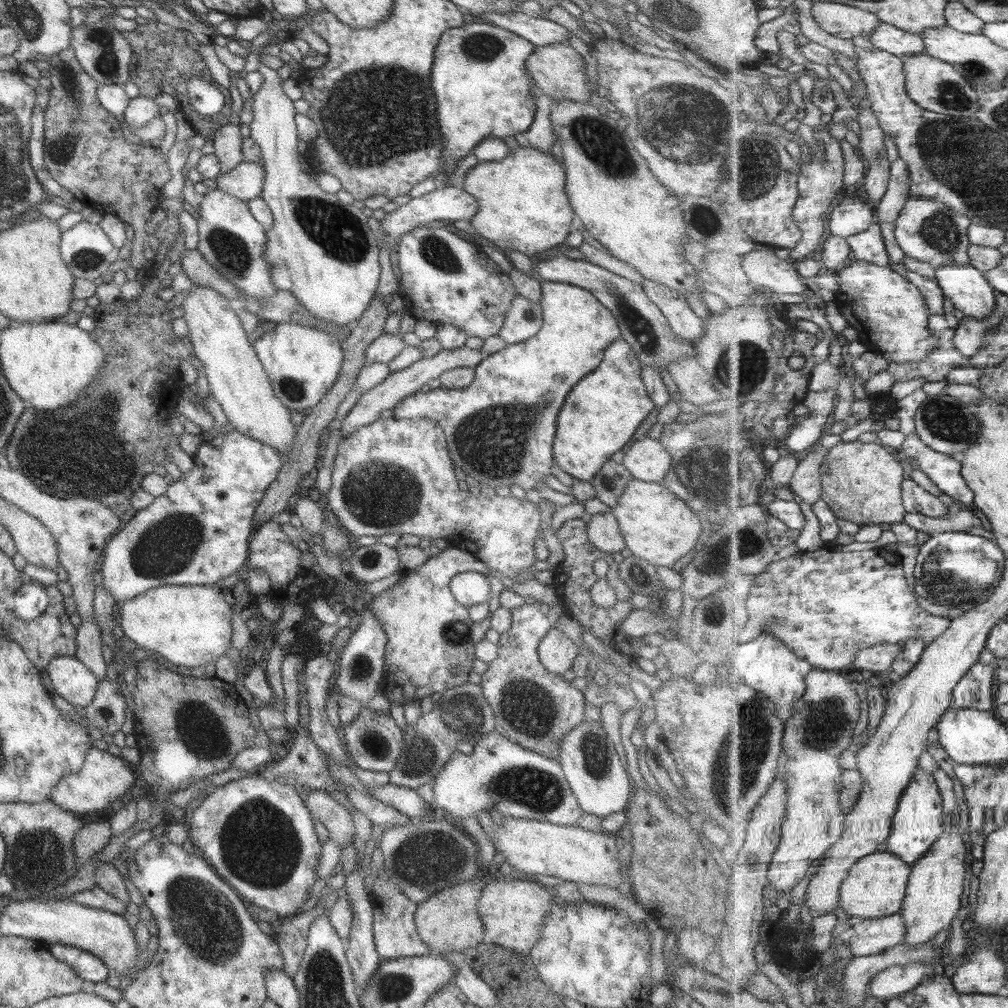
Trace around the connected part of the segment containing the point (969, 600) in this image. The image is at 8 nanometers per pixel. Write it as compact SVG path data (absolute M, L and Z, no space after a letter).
M967 531L934 533L924 542L916 558L916 593L946 607L965 612L991 598L1005 571L1004 550L994 537L983 532Z

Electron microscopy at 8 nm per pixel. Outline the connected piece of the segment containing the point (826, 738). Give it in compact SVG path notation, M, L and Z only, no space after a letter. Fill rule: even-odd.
M813 668L806 676L806 691L795 703L793 716L786 720L782 746L786 753L787 821L782 842L768 870L770 893L790 891L797 886L811 864L839 843L845 831L846 813L839 804L843 770L839 757L854 743L859 722L861 696L848 676L839 671Z

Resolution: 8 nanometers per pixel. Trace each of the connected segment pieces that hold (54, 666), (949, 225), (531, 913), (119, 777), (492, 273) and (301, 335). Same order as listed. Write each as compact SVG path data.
M58 656L49 660L43 670L47 672L53 692L71 706L84 707L92 699L98 680L83 664L73 664Z
M910 195L895 224L896 239L907 255L932 264L936 270L951 263L966 265L970 263L968 250L972 242L967 231L972 221L943 201Z
M487 878L481 887L479 900L477 900L477 915L479 915L479 921L481 921L483 934L482 934L482 942L485 944L492 944L497 945L498 947L512 950L513 952L527 954L528 950L534 946L535 941L539 938L540 928L542 927L543 918L545 914L547 914L549 908L549 904L551 904L551 897L545 891L545 886L542 886L539 882L536 882L534 879L531 878L519 878L519 880L515 880L515 878L509 878L507 882L505 880L499 880L499 878Z
M93 746L87 749L83 764L77 772L65 774L53 786L49 799L59 808L88 819L93 814L107 808L118 798L127 798L133 783L140 783L135 769L129 767L121 758L112 756L105 750Z
M423 226L401 236L397 242L397 264L400 284L397 292L402 299L404 312L413 316L415 321L425 320L435 327L453 326L467 337L485 341L490 336L498 336L503 315L517 296L508 276L475 243L457 237L448 228Z
M277 323L272 331L251 338L251 348L269 379L273 394L288 410L300 412L322 399L323 393L335 382L343 352L335 337L299 324Z

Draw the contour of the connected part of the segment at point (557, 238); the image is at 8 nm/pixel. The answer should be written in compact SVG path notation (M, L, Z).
M534 148L510 149L505 158L491 162L481 162L465 172L462 189L475 199L474 215L468 220L470 232L485 238L487 242L495 244L504 254L510 250L521 252L528 258L535 258L537 254L565 243L576 222L574 212L570 207L564 191L564 170L551 154L539 152Z

